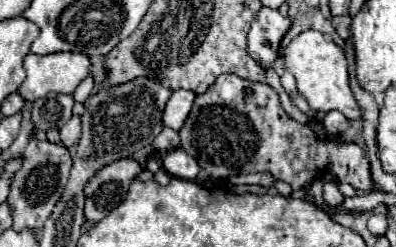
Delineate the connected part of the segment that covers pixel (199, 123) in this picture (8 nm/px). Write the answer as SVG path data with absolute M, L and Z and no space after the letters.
M219 75L215 83L203 93L195 97L193 109L189 117L185 119L185 125L179 131L181 135L181 147L197 159L199 167L209 177L231 177L231 175L247 175L257 171L267 171L279 181L287 181L293 191L299 191L301 187L307 187L315 177L317 169L337 169L337 179L341 183L349 183L355 189L367 191L373 189L371 173L369 173L369 161L365 151L355 143L335 143L333 139L327 139L313 131L309 125L301 125L295 119L291 119L281 103L279 95L265 83L255 83L237 75Z

